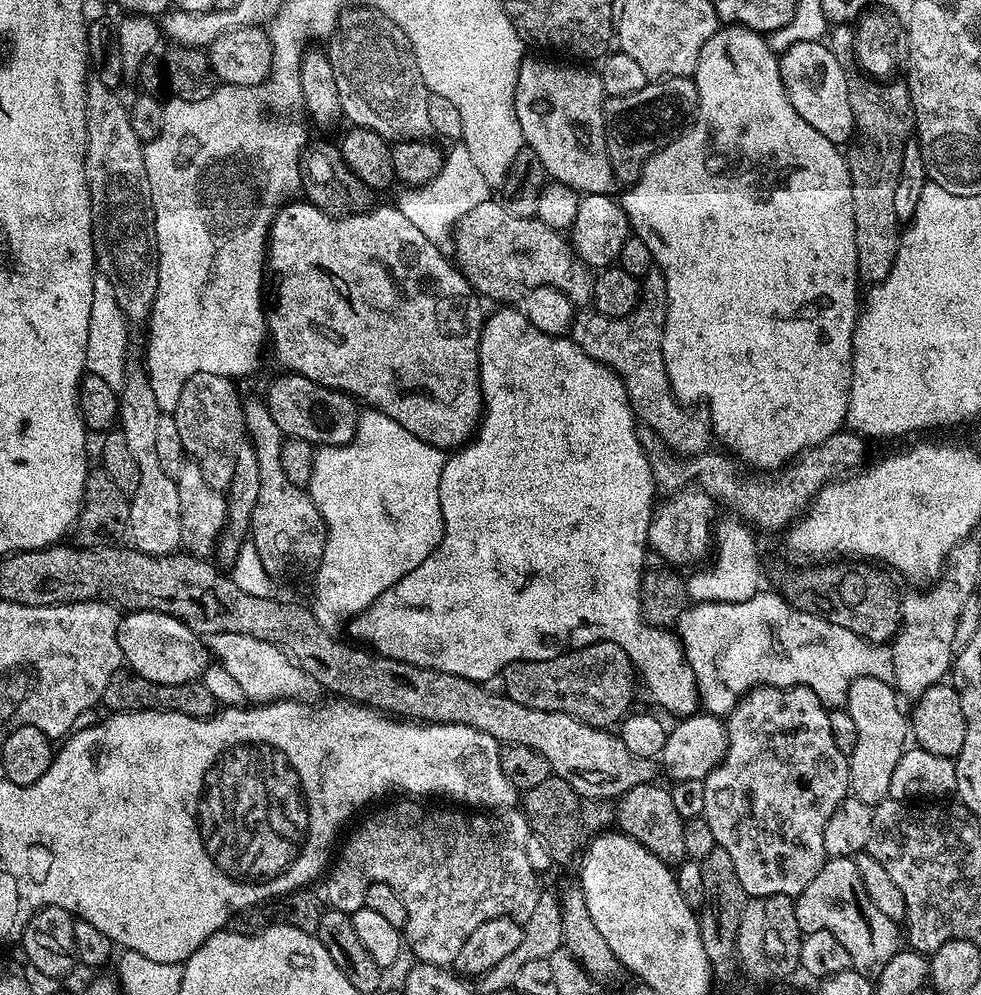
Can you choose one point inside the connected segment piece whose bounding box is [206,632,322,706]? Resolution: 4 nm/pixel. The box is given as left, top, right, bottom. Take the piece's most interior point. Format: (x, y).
(266, 674)

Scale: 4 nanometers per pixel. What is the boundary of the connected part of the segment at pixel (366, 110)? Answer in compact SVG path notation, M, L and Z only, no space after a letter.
M363 6L344 9L327 44L341 110L355 127L374 130L389 142L424 142L433 135L428 113L430 93L418 70L412 43L384 12Z

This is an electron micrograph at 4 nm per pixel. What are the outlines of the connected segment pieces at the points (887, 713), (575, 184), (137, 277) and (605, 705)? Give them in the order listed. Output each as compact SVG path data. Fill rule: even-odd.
M860 676L848 688L846 710L858 730L858 742L849 753L849 791L853 799L875 807L889 797L890 775L898 758L906 750L910 736L910 722L899 709L899 695L895 687L883 677Z
M532 54L525 55L524 59L520 61L518 82L516 83L515 94L515 110L516 117L519 120L519 126L522 128L522 134L526 147L530 150L534 150L534 154L538 154L538 162L542 162L545 173L555 183L565 184L570 186L575 192L581 194L587 194L589 192L603 192L605 194L611 193L614 185L614 177L612 174L612 163L608 157L608 151L606 150L606 134L604 133L604 100L602 99L602 89L600 86L600 73L599 71L592 70L587 72L587 67L576 66L580 68L571 68L568 64L555 64L552 60L539 60L538 57L532 56Z
M92 78L88 81L86 94L86 182L90 190L92 203L92 245L96 270L99 275L110 282L110 290L120 307L125 321L147 321L152 314L152 303L156 300L158 290L158 266L160 255L156 253L156 215L152 209L150 182L146 178L146 162L144 161L144 144L134 134L130 126L128 109L125 101L116 97L112 88L107 88L105 81Z
M605 640L571 649L549 660L515 660L505 666L503 680L504 695L522 706L570 714L590 726L605 730L619 725L629 715L636 684L638 688L638 673L626 650Z

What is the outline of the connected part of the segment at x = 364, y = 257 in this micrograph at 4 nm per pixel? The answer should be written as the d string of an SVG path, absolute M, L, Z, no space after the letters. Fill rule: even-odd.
M289 202L284 205L283 208L277 211L276 216L272 219L272 228L268 231L268 255L266 257L266 280L270 285L270 292L272 288L272 300L270 296L270 307L266 312L266 332L270 337L270 344L276 347L276 356L285 365L283 366L287 371L297 372L302 374L306 378L310 378L314 382L318 382L322 386L327 388L334 388L338 392L343 392L357 401L363 402L368 408L377 408L382 414L386 414L386 418L390 418L394 422L398 422L398 426L402 426L406 430L410 430L410 434L414 434L422 442L431 444L433 448L441 450L456 450L461 447L477 431L478 425L482 419L482 397L480 395L480 329L484 326L486 319L486 312L480 309L480 303L482 303L481 297L478 295L476 289L471 288L468 285L468 279L463 276L460 269L456 267L455 263L451 259L448 260L440 253L440 248L435 239L426 237L422 234L416 226L413 225L405 214L402 214L402 210L398 206L392 206L392 208L380 208L381 206L373 206L368 212L362 214L356 214L354 216L331 216L326 214L322 210L318 210L314 205L307 202Z

